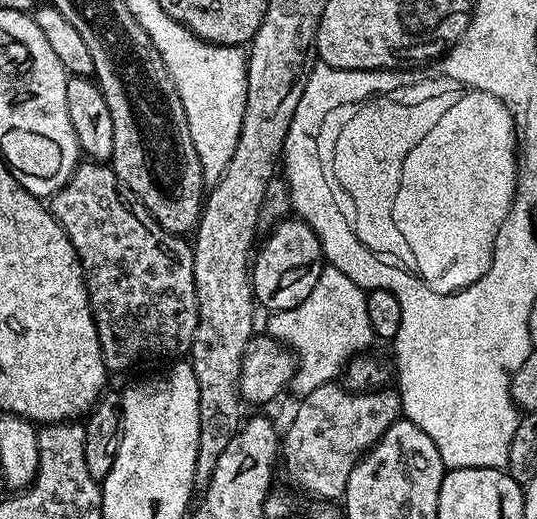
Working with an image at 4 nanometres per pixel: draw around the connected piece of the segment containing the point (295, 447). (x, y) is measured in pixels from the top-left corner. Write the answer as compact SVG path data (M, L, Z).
M332 381L314 389L308 396L298 400L299 408L287 427L287 435L281 439L281 463L287 466L291 479L307 495L312 495L315 501L342 500L343 490L349 481L349 473L357 465L362 455L371 450L374 443L382 437L385 429L395 424L400 418L401 404L398 390L391 389L348 389Z

